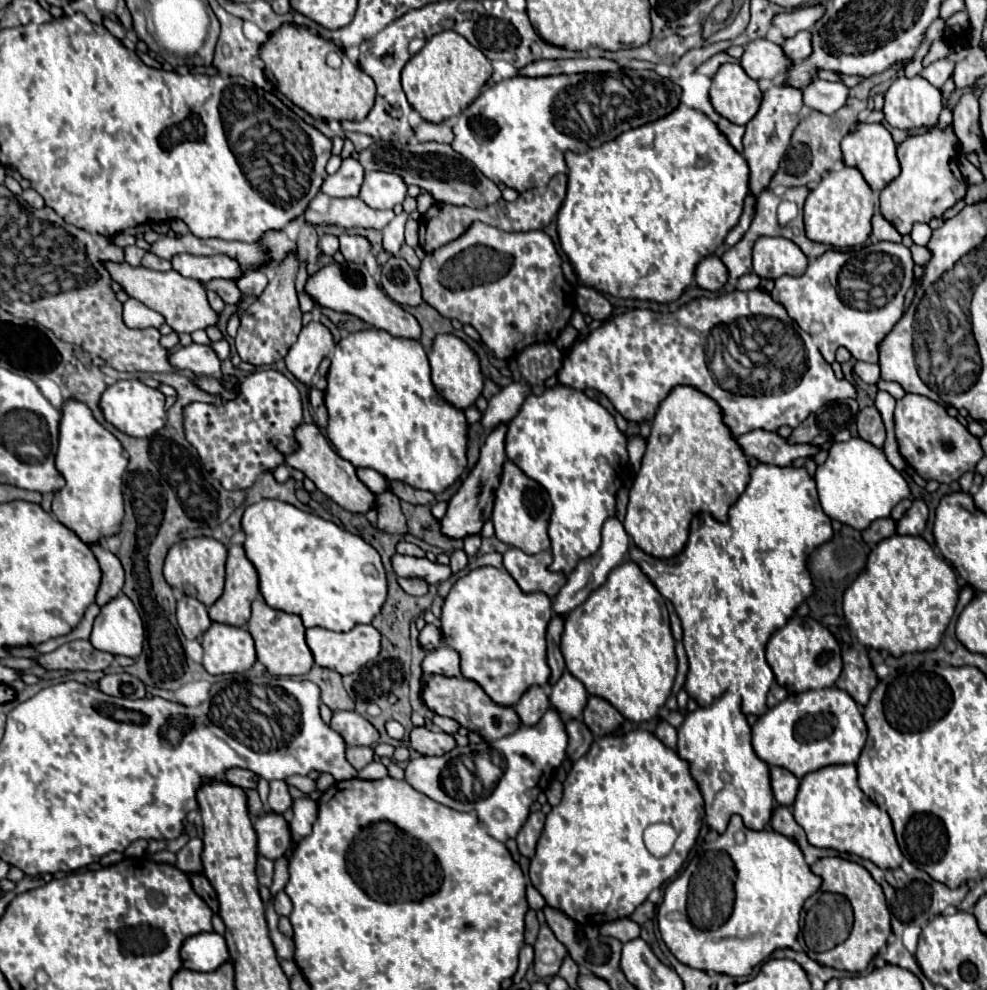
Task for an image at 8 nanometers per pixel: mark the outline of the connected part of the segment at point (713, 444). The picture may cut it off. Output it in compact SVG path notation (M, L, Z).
M677 385L661 401L657 415L651 425L651 435L647 439L647 451L643 455L643 465L635 477L629 493L627 517L623 521L625 531L635 541L639 549L657 559L669 559L677 555L689 537L691 517L699 511L711 513L715 519L727 519L727 509L745 491L749 483L749 463L747 455L733 439L729 427L723 421L723 409L709 395L701 393L689 385Z

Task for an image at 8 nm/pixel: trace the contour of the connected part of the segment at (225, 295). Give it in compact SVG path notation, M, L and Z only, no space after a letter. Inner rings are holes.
M215 279L215 283L207 283L205 285L207 289L213 289L215 293L221 295L221 299L227 303L227 305L239 305L243 293L239 291L239 287L235 283L227 283L225 279Z

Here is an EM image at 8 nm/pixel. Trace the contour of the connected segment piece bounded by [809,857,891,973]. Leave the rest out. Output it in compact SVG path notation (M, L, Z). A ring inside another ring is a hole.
M825 857L819 859L817 863L811 865L811 871L815 875L819 875L822 881L820 891L841 893L851 901L853 913L855 913L855 923L851 929L851 935L847 941L843 941L841 945L825 951L825 953L809 953L815 961L819 961L821 965L833 967L833 969L843 969L849 973L859 973L865 971L869 961L877 955L877 951L885 945L889 933L891 933L891 925L889 925L889 909L887 909L887 901L883 895L881 885L871 877L871 873L849 859L841 859L841 857Z

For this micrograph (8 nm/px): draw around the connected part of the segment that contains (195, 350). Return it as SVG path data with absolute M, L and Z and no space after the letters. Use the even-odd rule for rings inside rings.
M191 343L175 353L171 353L171 365L177 371L191 371L197 375L213 375L221 377L221 361L211 345Z

